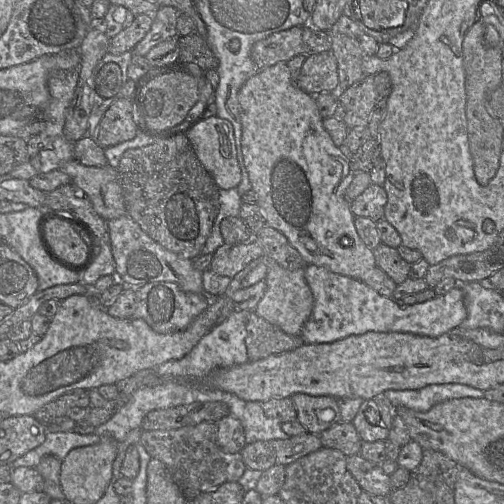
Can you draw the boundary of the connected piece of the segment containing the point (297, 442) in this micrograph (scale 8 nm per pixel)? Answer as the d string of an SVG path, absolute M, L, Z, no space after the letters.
M306 432L288 439L270 441L276 454L276 464L287 466L323 447L320 436Z

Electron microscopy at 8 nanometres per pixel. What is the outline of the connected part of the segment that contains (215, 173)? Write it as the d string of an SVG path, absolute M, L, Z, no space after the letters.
M211 116L203 119L186 136L198 160L218 188L237 188L241 182L241 170L237 161L232 123Z

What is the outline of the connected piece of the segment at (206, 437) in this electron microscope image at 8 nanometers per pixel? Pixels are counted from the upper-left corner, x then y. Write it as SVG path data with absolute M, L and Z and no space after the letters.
M201 422L175 430L142 431L139 444L151 458L163 463L186 500L194 500L201 493L213 491L226 482L238 482L246 469L241 453L229 454L222 451L216 443L216 435L216 423Z

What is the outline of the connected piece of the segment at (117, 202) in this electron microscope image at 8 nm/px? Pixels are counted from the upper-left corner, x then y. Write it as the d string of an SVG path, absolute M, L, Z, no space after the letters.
M76 159L64 163L60 169L70 176L71 183L91 202L101 218L108 221L127 214L121 178L117 169L109 165L102 167L85 166Z

